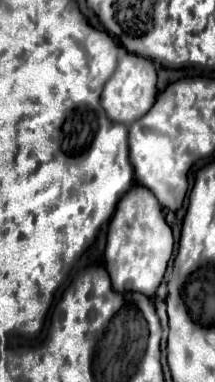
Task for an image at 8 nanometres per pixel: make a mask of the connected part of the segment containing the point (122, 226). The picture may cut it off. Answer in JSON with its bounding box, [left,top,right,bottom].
[105,185,173,297]

